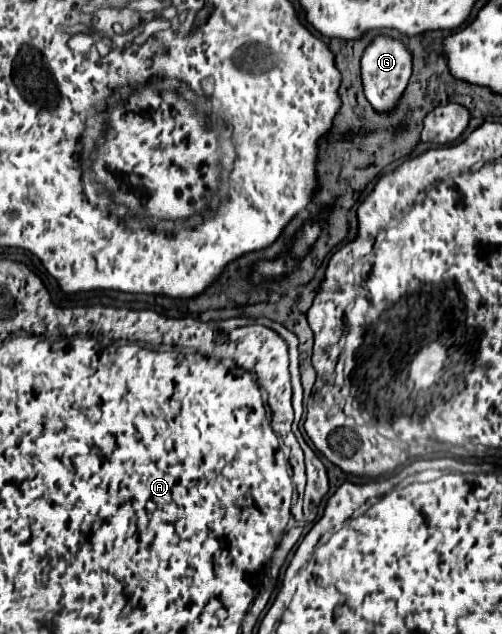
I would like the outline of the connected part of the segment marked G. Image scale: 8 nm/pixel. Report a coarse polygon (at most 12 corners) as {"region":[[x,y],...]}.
{"region":[[376,38],[362,56],[368,102],[396,106],[412,74],[400,40]]}

